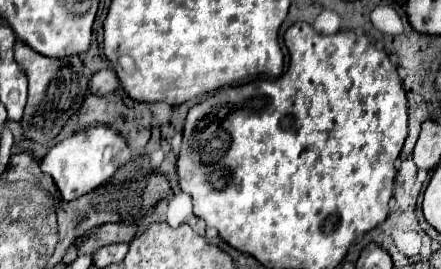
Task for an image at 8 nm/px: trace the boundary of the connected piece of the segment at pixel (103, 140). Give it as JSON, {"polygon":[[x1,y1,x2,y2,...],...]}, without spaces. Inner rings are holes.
{"polygon":[[96,125,88,127,84,133,72,135,56,143,40,161,40,169,52,175,62,197,66,201,72,201,84,193,90,193,92,189,96,189,96,185,108,181,108,177,112,177,116,169,128,159,130,159,130,147,126,145,124,137,106,125]]}

